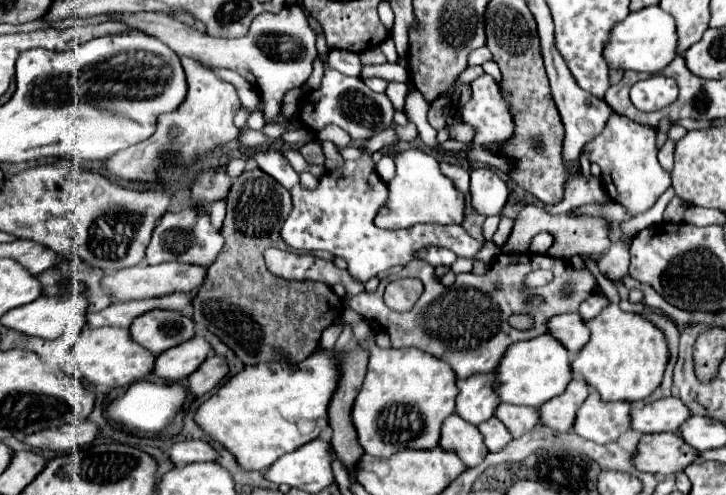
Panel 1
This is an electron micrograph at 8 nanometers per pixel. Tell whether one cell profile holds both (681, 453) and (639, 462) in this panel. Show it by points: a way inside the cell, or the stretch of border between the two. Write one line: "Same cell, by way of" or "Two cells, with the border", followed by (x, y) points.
Same cell, by way of (671, 458)

